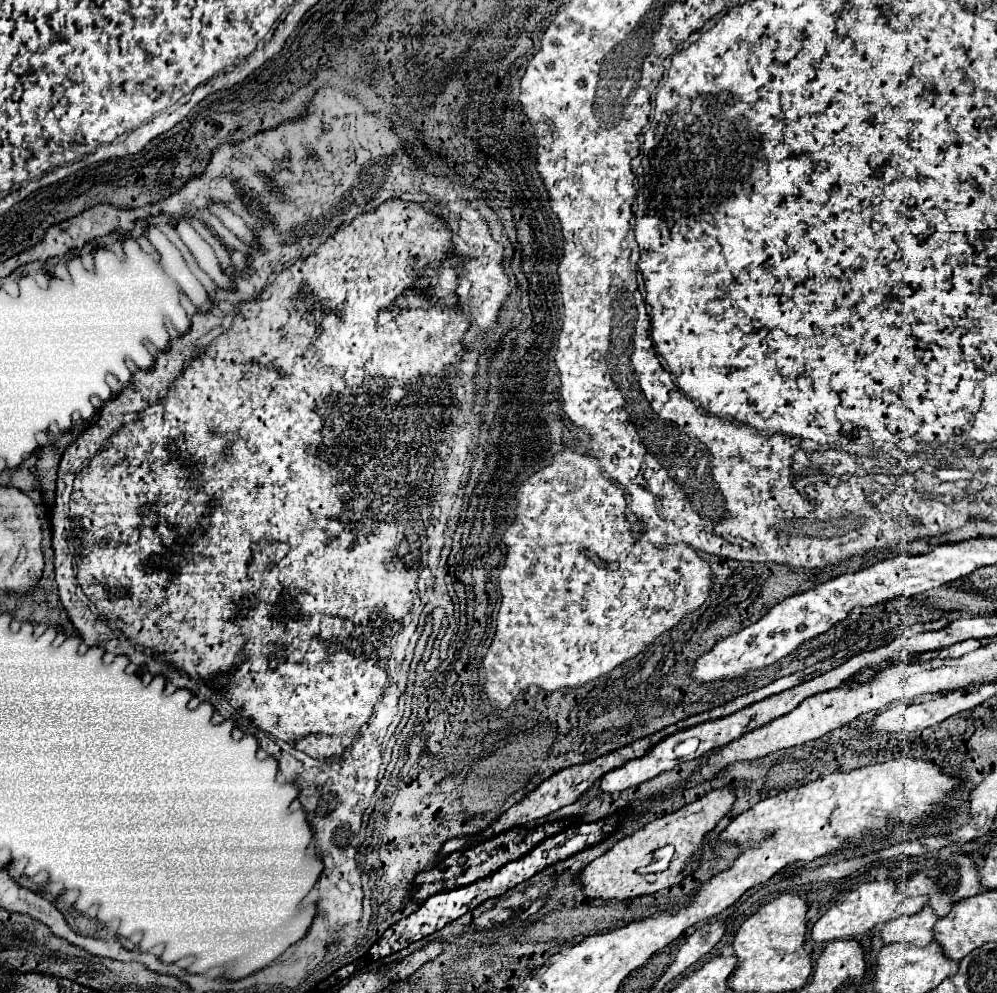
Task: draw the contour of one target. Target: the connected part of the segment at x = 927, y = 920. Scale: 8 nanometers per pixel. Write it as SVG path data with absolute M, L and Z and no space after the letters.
M924 906L918 914L886 922L882 926L882 942L884 944L902 942L906 946L926 946L932 942L934 924L936 924L936 914L932 914L932 908Z

